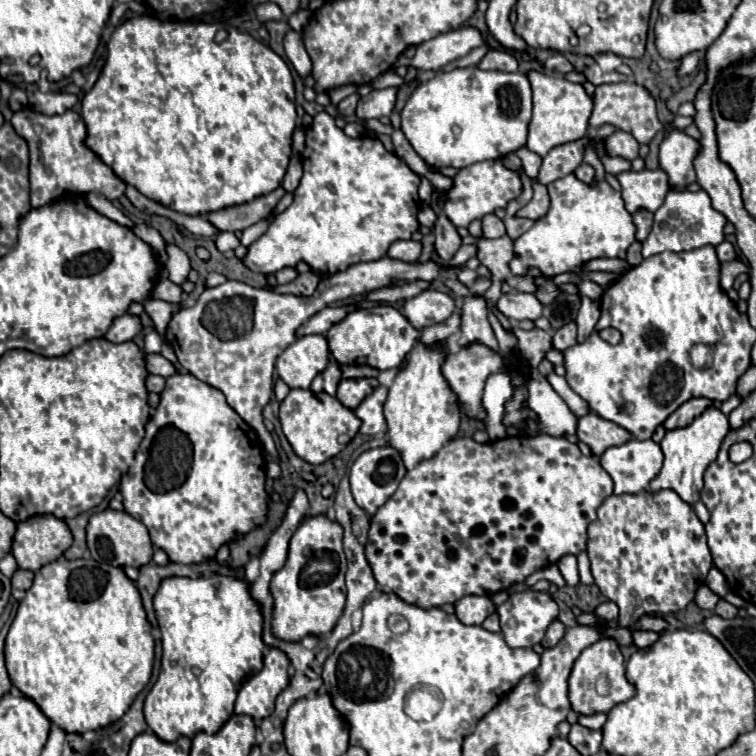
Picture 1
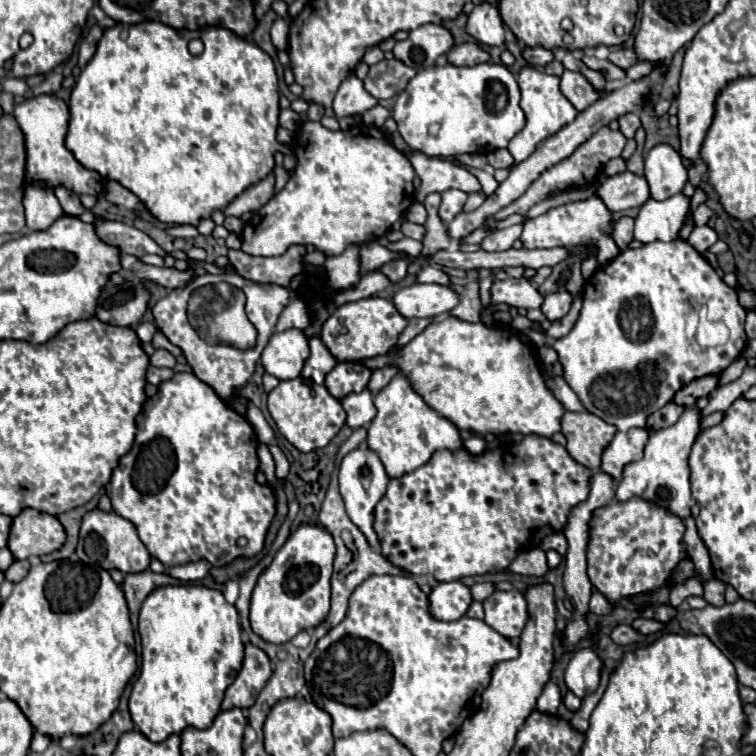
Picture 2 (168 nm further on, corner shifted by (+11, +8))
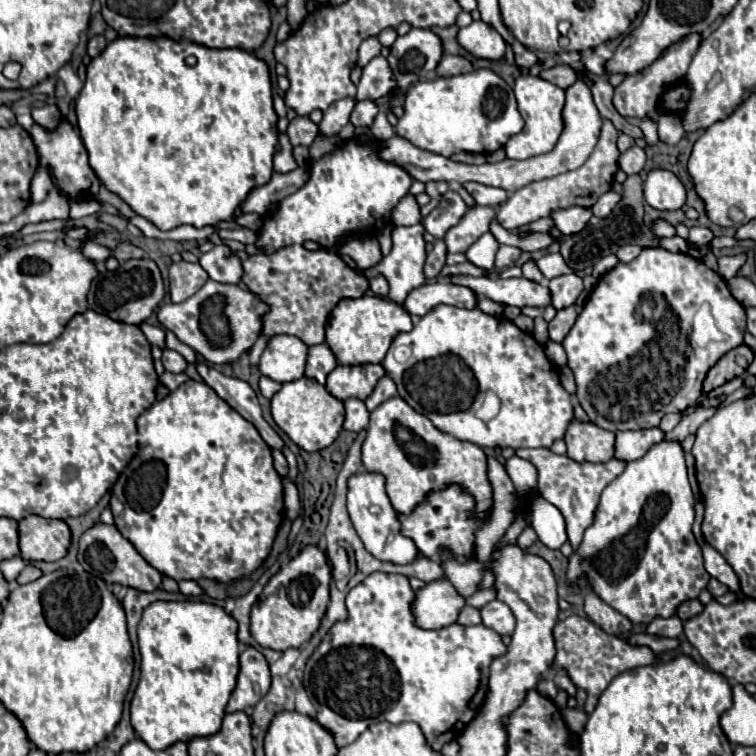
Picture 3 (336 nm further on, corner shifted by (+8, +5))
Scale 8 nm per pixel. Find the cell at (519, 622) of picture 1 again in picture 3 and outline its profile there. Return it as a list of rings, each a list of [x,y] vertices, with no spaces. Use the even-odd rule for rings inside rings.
[[[494,599],[494,601],[486,603],[480,609],[480,613],[482,613],[482,623],[486,627],[494,629],[498,635],[512,635],[512,631],[516,627],[516,617],[504,601]]]

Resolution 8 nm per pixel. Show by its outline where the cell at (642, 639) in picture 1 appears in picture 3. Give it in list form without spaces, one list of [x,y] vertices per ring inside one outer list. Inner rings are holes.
[[[676,615],[668,617],[668,619],[658,617],[646,627],[646,633],[660,635],[660,637],[680,637],[682,635],[682,621]]]

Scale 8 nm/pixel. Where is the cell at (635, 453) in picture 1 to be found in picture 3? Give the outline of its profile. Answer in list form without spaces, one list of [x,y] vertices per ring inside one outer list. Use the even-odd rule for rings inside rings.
[[[656,427],[640,431],[618,431],[616,433],[616,459],[618,461],[636,461],[646,455],[646,451],[664,439],[664,433]]]

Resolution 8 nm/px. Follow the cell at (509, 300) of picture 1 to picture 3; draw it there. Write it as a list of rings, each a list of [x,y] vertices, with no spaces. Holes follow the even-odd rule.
[[[450,275],[450,281],[472,289],[476,295],[484,295],[500,305],[514,307],[546,307],[550,305],[550,291],[524,277],[500,279],[500,277],[466,277]]]

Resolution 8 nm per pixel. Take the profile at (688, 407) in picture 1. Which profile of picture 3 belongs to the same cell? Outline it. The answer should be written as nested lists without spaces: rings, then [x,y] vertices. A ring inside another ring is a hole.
[[[740,345],[740,347],[732,349],[732,351],[728,351],[728,355],[724,355],[708,371],[708,375],[706,375],[704,383],[702,383],[702,393],[708,395],[710,391],[714,391],[716,387],[724,385],[726,381],[742,375],[748,369],[748,365],[752,363],[752,359],[754,359],[754,353],[746,345]]]

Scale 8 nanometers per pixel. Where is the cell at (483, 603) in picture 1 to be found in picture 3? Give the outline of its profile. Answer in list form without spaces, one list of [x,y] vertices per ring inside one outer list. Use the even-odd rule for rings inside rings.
[[[446,579],[432,581],[416,591],[416,603],[412,611],[416,615],[416,625],[424,629],[442,629],[458,621],[466,599],[454,589]]]

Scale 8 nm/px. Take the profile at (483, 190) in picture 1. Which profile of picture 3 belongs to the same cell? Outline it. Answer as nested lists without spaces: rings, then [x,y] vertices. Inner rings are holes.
[[[446,191],[438,207],[424,219],[424,227],[436,239],[442,239],[450,227],[454,227],[466,213],[466,203],[456,191]]]

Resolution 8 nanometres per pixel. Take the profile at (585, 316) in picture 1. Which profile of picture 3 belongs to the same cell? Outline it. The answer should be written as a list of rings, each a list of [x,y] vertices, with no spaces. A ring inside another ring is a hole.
[[[572,305],[572,307],[566,307],[564,311],[558,311],[556,317],[548,323],[550,325],[548,327],[550,329],[550,339],[560,343],[568,335],[568,331],[572,329],[572,325],[576,323],[576,317],[580,315],[580,311],[582,311],[580,305]]]

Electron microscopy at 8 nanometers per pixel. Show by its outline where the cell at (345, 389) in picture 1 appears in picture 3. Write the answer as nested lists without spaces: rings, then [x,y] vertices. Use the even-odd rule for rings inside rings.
[[[338,365],[326,381],[326,389],[336,397],[336,399],[348,399],[348,397],[358,397],[358,399],[366,399],[376,381],[380,377],[384,377],[384,369],[382,365]]]

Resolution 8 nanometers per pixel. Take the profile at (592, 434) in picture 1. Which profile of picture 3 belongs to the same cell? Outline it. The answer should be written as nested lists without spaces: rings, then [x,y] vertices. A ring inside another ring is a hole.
[[[572,419],[566,437],[568,457],[578,463],[606,463],[614,457],[614,433],[594,423]]]

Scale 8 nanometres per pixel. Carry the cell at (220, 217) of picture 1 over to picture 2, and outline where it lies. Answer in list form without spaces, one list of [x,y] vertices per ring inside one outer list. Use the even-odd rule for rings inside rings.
[[[269,174],[255,186],[249,186],[241,196],[237,196],[223,212],[225,216],[243,216],[247,212],[257,212],[275,196],[275,176]]]

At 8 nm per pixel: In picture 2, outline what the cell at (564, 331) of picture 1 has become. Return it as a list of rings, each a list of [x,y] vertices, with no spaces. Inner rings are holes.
[[[551,292],[545,296],[545,302],[541,304],[541,312],[551,320],[561,320],[569,308],[571,308],[571,302],[573,302],[573,296],[569,292]]]

